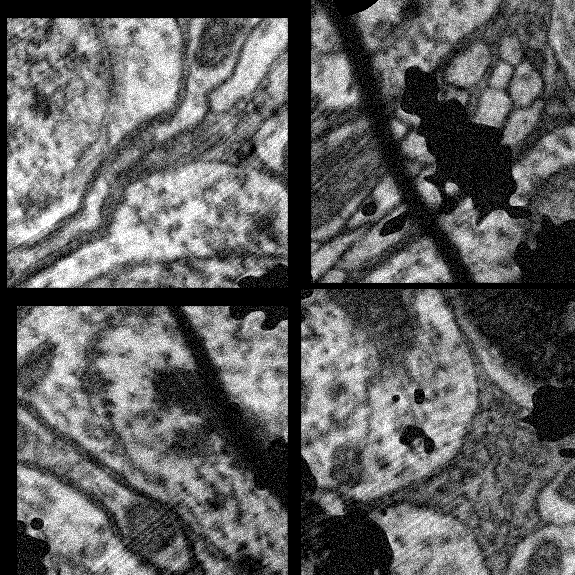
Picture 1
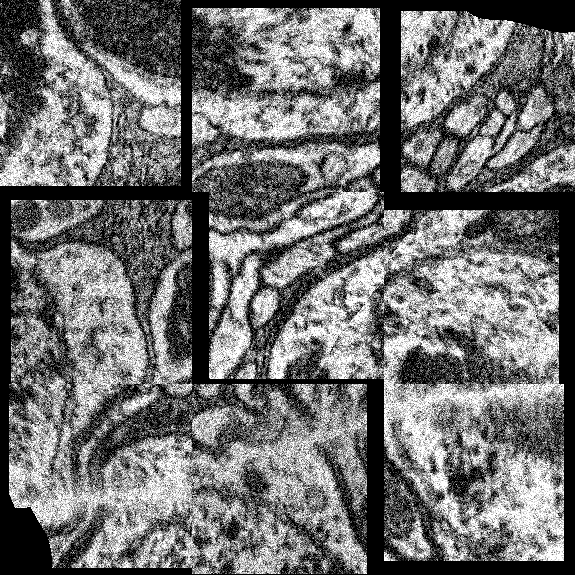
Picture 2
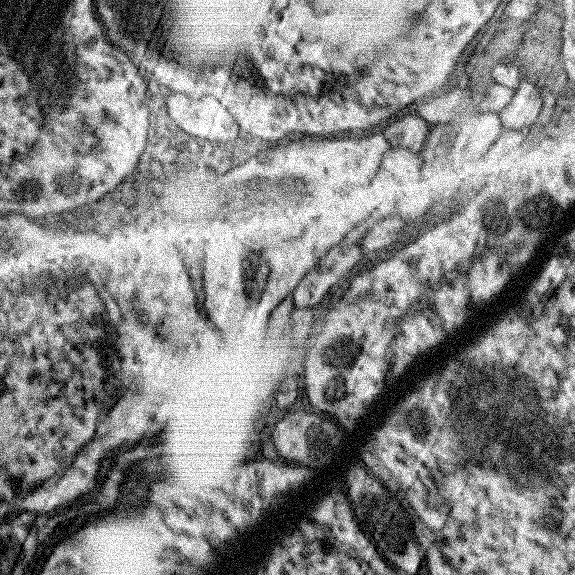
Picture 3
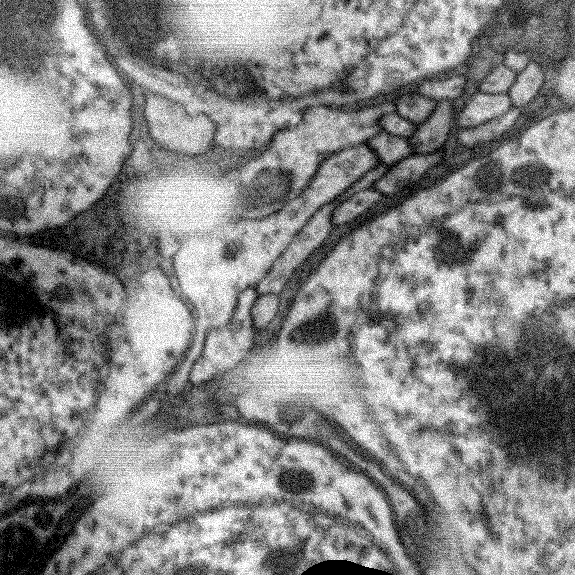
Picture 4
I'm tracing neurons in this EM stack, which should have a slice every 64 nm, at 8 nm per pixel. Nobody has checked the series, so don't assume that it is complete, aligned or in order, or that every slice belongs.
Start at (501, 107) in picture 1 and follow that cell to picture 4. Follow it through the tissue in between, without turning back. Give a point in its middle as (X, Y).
(486, 106)

